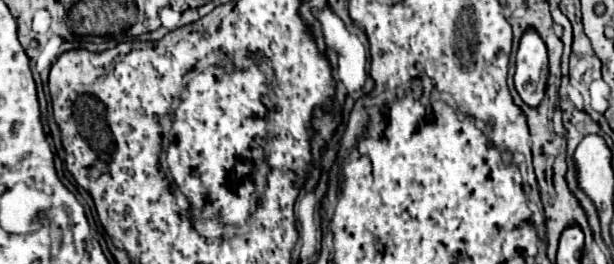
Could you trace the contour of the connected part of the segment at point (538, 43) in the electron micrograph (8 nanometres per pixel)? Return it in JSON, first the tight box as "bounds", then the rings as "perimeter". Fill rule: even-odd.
{"bounds":[514,27,548,107],"perimeter":[[[528,27],[520,39],[516,53],[514,85],[524,103],[536,107],[544,99],[548,77],[548,53],[542,37],[534,27]]]}

